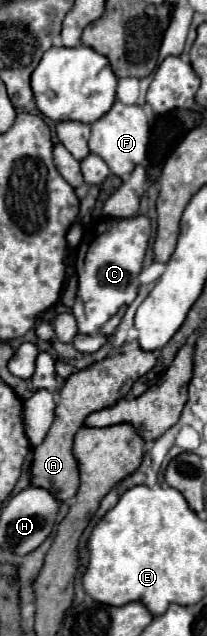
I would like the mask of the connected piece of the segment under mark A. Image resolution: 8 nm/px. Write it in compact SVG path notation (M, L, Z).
M137 341L123 343L113 355L105 357L103 361L97 361L77 373L73 373L59 395L59 403L55 407L55 421L41 445L33 449L33 467L31 467L31 485L39 485L55 493L61 501L69 501L75 497L79 489L79 463L73 455L73 439L79 427L85 423L87 415L95 409L103 409L107 405L113 405L119 401L119 397L125 397L131 389L131 385L145 375L153 365L157 363L155 351L143 351Z

